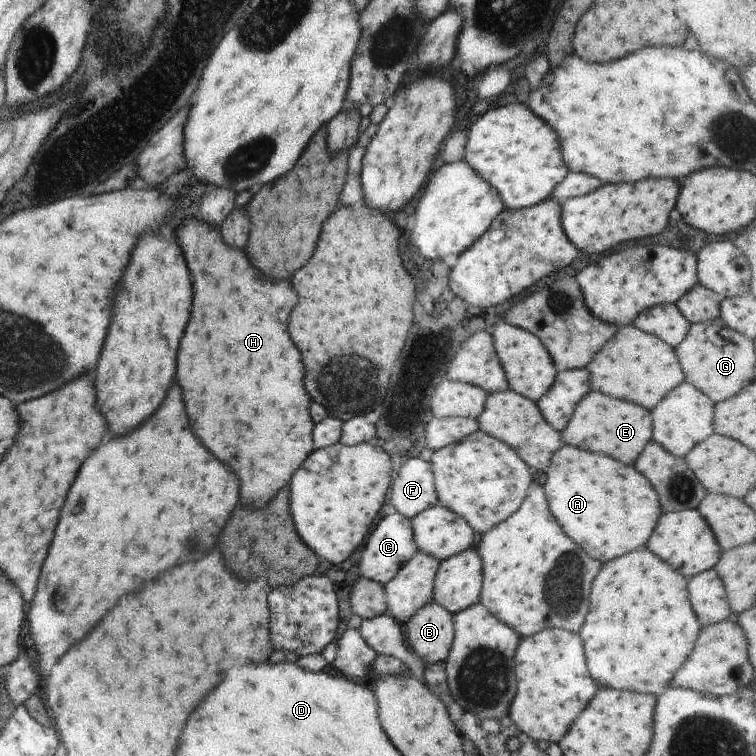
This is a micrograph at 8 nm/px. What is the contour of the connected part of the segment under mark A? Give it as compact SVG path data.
M565 444L554 453L545 474L546 483L542 487L546 493L550 512L562 530L592 560L605 563L647 546L648 539L652 536L662 512L654 487L645 476L642 476L641 472L634 468L634 465L622 464L619 460L614 460L609 456L580 450L575 446Z

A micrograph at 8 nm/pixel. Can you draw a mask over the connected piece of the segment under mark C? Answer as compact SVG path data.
M398 511L384 516L367 538L359 563L359 574L378 584L389 583L398 570L418 552L418 547L414 544L411 519L402 516Z

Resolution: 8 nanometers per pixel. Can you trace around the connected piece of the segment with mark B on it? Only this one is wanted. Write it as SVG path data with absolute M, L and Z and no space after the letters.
M430 602L406 623L408 642L424 664L445 662L455 633L453 618L451 612Z

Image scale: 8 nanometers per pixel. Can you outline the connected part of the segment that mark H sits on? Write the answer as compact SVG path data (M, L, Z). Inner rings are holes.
M200 218L186 220L178 230L178 236L192 272L194 304L180 340L176 378L184 392L194 434L216 458L226 462L240 476L240 498L244 504L254 504L256 510L260 510L291 482L294 472L314 449L312 432L315 424L308 412L310 396L302 384L302 358L288 334L286 322L298 296L288 280L270 282L250 264L245 249L226 246L219 228L202 222Z

